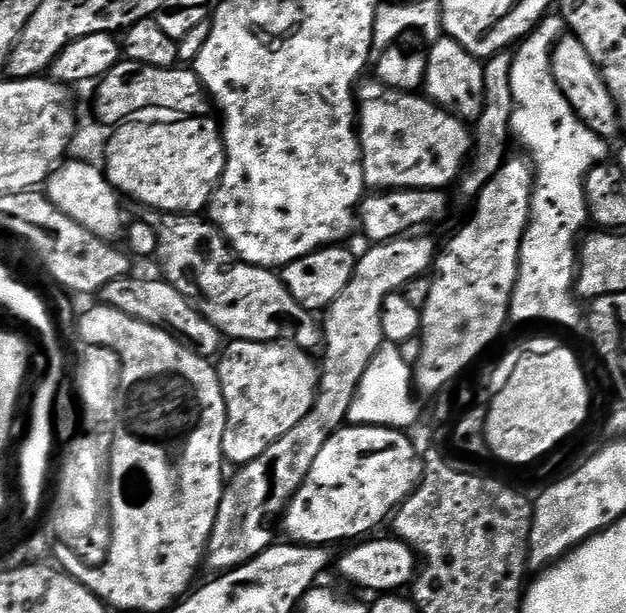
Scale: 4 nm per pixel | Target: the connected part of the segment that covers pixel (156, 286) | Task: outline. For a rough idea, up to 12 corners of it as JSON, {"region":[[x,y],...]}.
{"region":[[129,274],[101,288],[114,310],[215,357],[214,322],[167,280]]}

